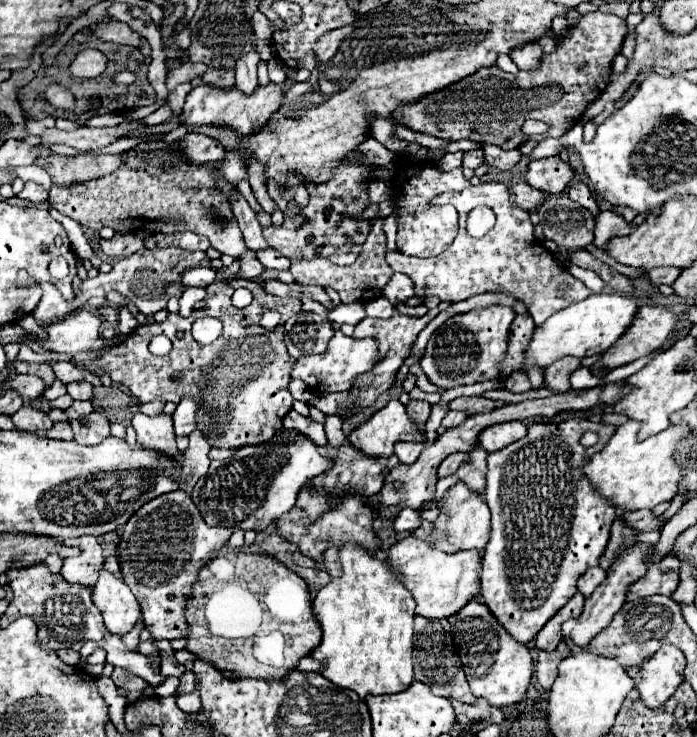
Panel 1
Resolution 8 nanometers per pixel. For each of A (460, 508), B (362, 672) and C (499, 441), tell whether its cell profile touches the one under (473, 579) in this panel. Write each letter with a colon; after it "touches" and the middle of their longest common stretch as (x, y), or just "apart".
A: touches (455, 550)
B: touches (403, 582)
C: apart

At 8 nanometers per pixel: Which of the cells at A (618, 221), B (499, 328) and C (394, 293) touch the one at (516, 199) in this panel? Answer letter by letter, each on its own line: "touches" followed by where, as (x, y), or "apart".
A: apart
B: apart
C: apart

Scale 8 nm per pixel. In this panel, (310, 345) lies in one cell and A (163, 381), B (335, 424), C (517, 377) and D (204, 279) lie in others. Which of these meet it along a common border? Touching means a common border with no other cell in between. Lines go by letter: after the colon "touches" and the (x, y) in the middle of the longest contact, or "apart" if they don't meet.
A: touches (285, 343)
B: apart
C: apart
D: apart

